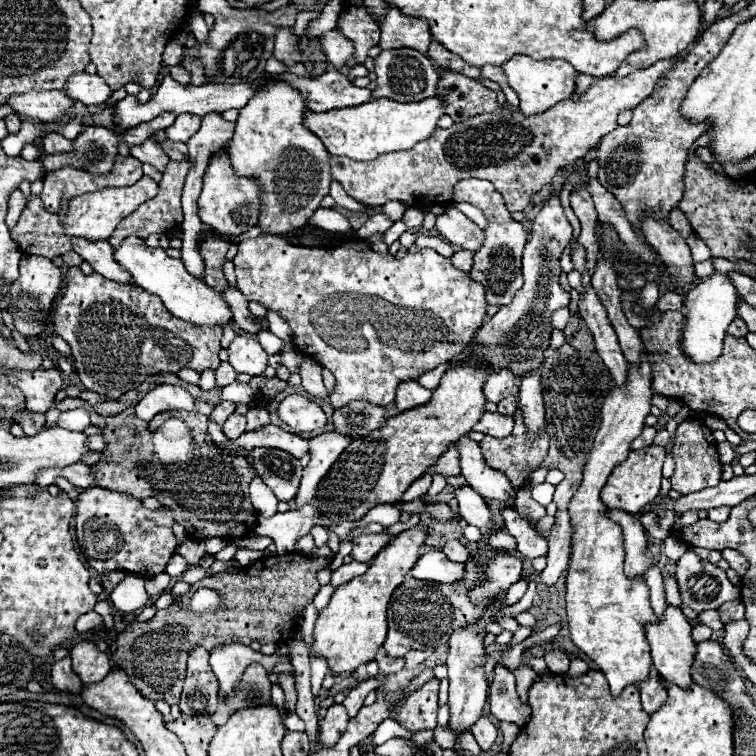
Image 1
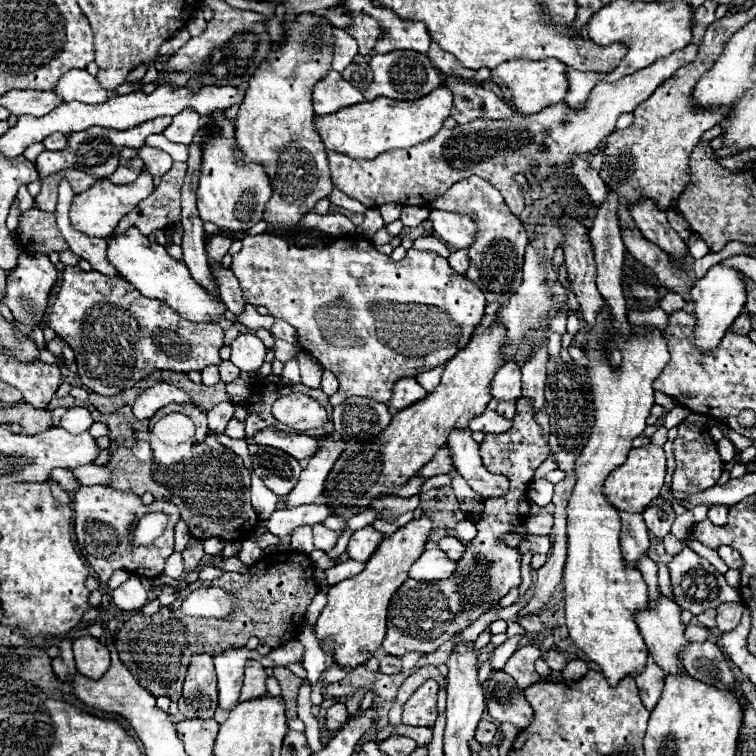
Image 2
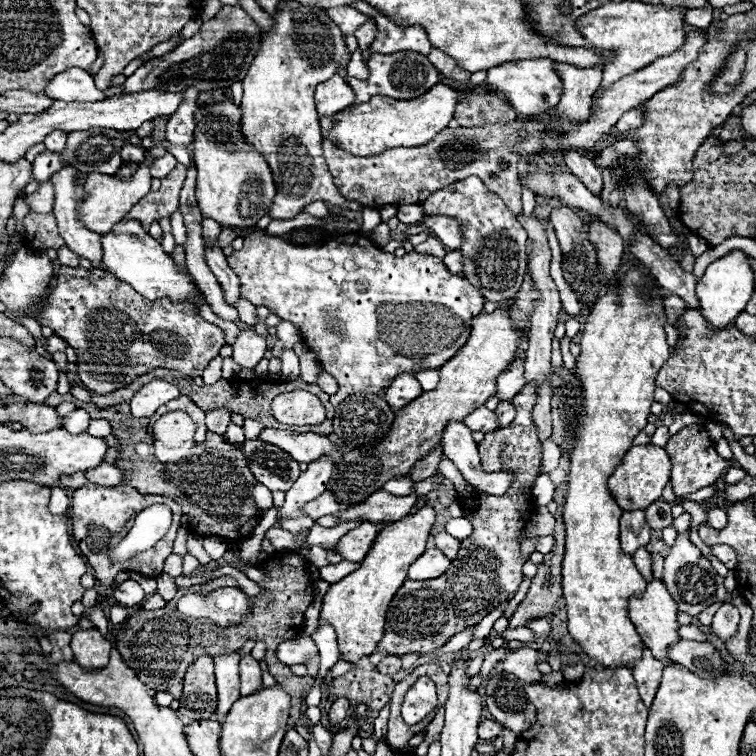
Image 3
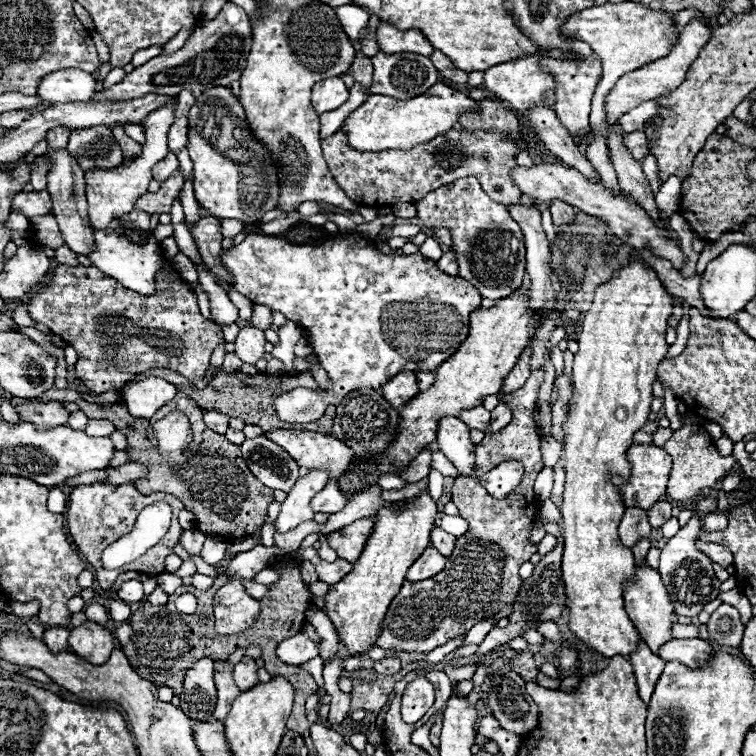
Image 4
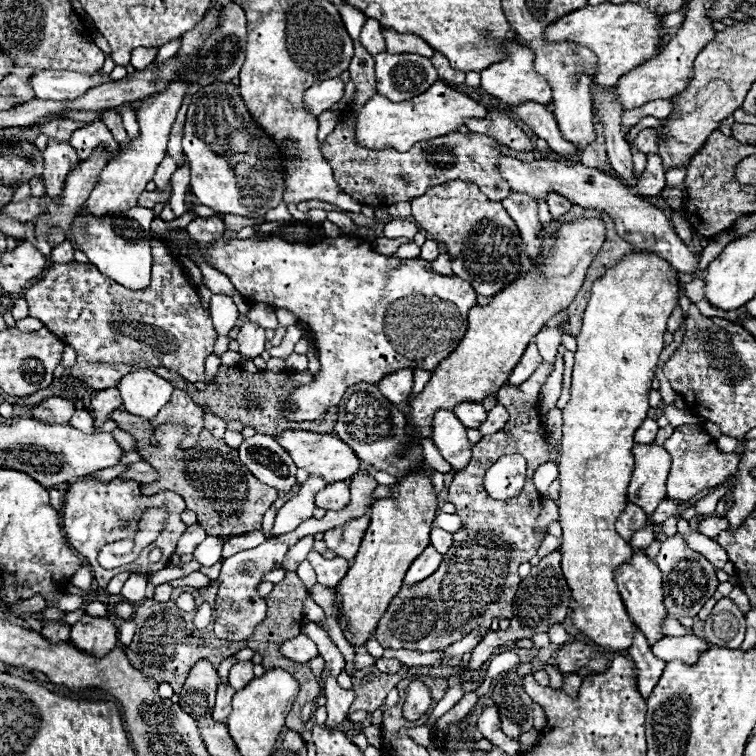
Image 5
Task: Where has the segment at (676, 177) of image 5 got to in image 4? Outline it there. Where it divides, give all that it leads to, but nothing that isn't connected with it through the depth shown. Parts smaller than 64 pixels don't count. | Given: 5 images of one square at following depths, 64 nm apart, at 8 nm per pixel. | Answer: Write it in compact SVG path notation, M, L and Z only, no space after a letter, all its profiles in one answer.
M670 176L658 190L656 194L656 204L660 208L660 212L670 218L672 214L678 212L678 202L680 202L680 178Z

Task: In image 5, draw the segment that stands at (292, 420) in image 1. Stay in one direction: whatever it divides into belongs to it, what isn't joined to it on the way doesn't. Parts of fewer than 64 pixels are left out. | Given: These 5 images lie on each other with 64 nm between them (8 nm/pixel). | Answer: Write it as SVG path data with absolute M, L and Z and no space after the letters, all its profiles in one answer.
M252 236L246 240L220 238L214 246L202 250L194 242L196 250L206 258L210 266L226 274L236 292L250 302L262 302L272 308L290 310L298 322L310 328L314 346L320 358L320 374L312 384L298 386L284 402L284 416L294 422L312 422L320 418L330 406L338 406L342 394L358 384L378 384L386 374L400 368L428 370L432 372L452 350L460 344L468 328L468 310L476 306L476 290L458 276L442 276L432 270L432 264L422 258L400 260L396 256L384 256L372 250L362 238L326 238L316 245L290 243L270 236Z

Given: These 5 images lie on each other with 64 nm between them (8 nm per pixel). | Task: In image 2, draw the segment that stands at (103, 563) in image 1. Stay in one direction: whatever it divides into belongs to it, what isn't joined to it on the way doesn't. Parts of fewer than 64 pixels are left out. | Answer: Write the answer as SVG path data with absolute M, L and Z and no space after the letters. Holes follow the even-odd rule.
M80 486L74 496L74 528L78 536L78 546L84 558L90 562L92 570L102 582L106 582L114 570L128 570L142 578L154 578L162 574L166 558L174 552L174 524L180 520L176 504L156 500L144 506L140 496L132 492L112 490L110 486ZM150 512L164 512L168 516L168 526L162 536L158 536L148 546L132 546L132 536L138 520Z

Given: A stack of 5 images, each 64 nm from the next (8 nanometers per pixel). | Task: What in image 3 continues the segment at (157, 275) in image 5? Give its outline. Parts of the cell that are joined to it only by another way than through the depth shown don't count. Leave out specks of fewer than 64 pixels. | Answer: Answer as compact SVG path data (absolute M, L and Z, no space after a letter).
M62 266L58 272L56 286L52 288L52 294L42 302L42 308L38 312L38 322L42 326L48 326L54 330L56 336L68 342L76 350L76 366L78 376L82 384L94 392L94 394L110 394L114 390L120 390L122 386L132 384L138 376L148 374L154 368L168 368L178 370L188 376L198 376L214 356L218 356L224 342L224 332L194 314L194 306L188 302L172 304L168 298L148 300L142 298L138 292L134 292L124 282L118 282L112 274L104 270L84 270L84 268L70 268Z

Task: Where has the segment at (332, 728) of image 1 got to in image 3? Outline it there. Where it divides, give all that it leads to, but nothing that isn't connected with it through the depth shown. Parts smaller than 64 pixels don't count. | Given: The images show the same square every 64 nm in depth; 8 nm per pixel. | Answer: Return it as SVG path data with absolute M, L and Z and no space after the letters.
M338 698L338 700L332 704L330 712L328 712L330 722L332 722L332 724L340 724L340 722L348 716L348 708L350 708L350 702L348 702L346 698Z

